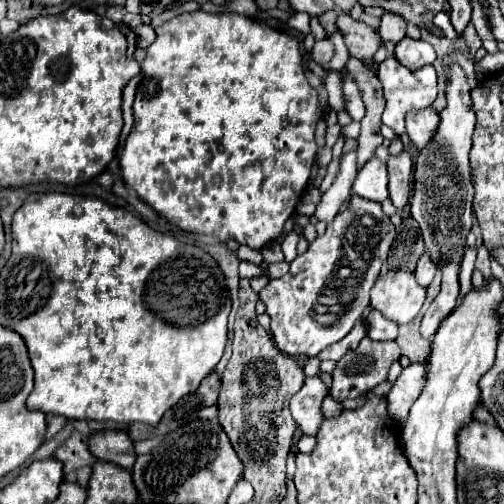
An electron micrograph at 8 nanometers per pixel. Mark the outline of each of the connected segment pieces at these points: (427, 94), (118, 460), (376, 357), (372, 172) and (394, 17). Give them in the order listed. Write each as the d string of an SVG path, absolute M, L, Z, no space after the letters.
M388 58L378 66L378 78L384 86L384 98L386 98L386 110L382 114L382 122L394 130L394 134L402 134L404 128L404 116L412 108L426 108L430 106L438 96L438 82L436 82L436 70L434 66L424 66L416 72L404 68L396 58Z
M96 430L88 436L88 450L96 460L112 462L120 468L130 470L136 454L132 440L124 430Z
M364 338L356 350L350 350L336 362L336 368L332 370L334 382L330 388L330 396L342 402L346 398L358 398L360 394L376 388L380 382L386 380L392 362L396 362L398 358L400 358L400 348L396 342L374 342L370 338Z
M376 156L370 158L364 168L360 168L358 178L354 182L354 194L374 200L374 202L384 202L388 198L388 172L386 172L386 162L378 160Z
M384 12L384 16L380 18L380 36L382 40L392 40L394 44L406 36L406 22L404 18L400 18L398 14L392 12Z

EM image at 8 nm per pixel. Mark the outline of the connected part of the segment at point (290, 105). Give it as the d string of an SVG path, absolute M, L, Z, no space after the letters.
M202 10L196 12L182 12L176 18L164 22L156 28L156 42L148 46L148 56L142 60L142 82L138 84L136 100L134 100L134 126L132 134L126 138L126 144L120 154L120 176L124 184L128 184L140 200L150 204L154 212L166 218L170 224L178 226L184 232L194 234L212 234L218 242L236 240L238 244L246 244L254 250L262 250L268 242L276 240L284 228L284 222L296 210L296 204L308 184L310 170L316 158L316 142L314 130L320 118L318 110L318 94L308 94L311 86L308 84L300 48L294 36L268 28L254 18L242 14L208 14Z

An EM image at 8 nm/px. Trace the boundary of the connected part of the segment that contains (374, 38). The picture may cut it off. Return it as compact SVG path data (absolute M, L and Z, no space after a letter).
M340 12L336 18L336 26L344 32L346 46L350 56L360 60L372 60L376 50L380 48L380 36L364 22L352 20L346 12Z

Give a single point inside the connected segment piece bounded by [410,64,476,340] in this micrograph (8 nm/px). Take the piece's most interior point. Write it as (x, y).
(441, 203)

